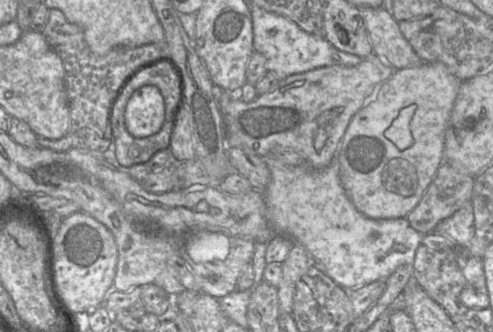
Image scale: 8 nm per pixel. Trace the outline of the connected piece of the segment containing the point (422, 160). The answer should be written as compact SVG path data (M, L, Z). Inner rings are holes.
M439 62L397 69L384 81L376 99L352 117L337 158L341 183L360 213L371 219L406 218L418 205L445 160L445 133L462 82Z

